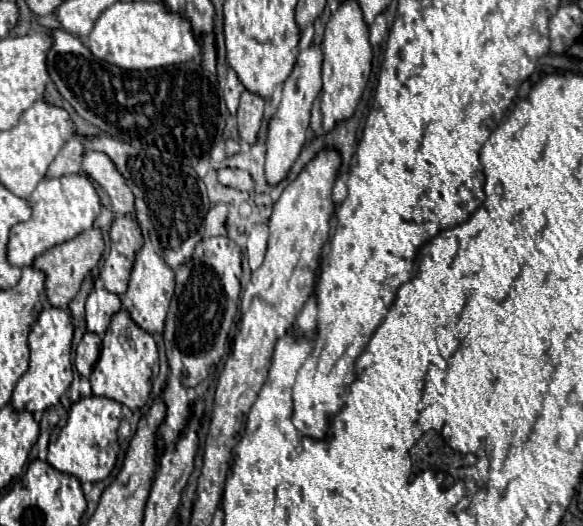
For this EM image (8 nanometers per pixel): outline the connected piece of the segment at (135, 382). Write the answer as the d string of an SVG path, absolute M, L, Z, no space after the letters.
M123 310L117 312L111 320L111 326L105 332L101 356L89 378L91 386L93 386L93 394L111 398L131 410L143 408L151 394L151 374L153 374L153 364L157 360L159 360L159 356L157 356L155 340L147 332L143 332L127 316L127 312L123 312Z

